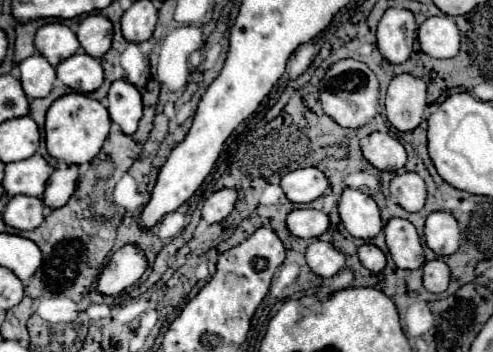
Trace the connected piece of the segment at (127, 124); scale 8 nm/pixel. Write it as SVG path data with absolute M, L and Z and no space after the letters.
M118 79L108 91L108 111L110 119L122 127L126 133L134 133L142 117L142 97L138 89L126 81Z

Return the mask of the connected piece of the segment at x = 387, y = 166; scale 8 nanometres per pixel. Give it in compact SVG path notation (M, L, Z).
M372 133L362 145L362 153L380 171L400 171L406 165L406 149L388 133Z

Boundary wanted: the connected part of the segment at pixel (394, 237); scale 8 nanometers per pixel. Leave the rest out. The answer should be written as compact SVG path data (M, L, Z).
M390 219L384 227L386 245L400 269L418 269L424 265L424 249L416 227L406 219Z

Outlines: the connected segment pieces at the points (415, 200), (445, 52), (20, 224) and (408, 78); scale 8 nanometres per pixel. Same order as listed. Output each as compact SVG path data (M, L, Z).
M398 173L390 183L390 193L406 211L420 211L426 201L426 185L418 173Z
M428 17L418 29L418 41L422 51L436 59L452 59L460 51L460 31L452 17Z
M14 195L6 209L4 209L4 221L14 229L34 229L44 221L44 201L42 197L32 195Z
M396 75L386 91L386 117L398 131L420 125L426 109L426 83L412 75Z

